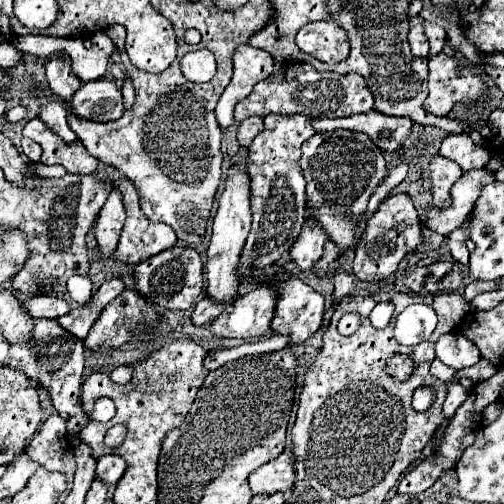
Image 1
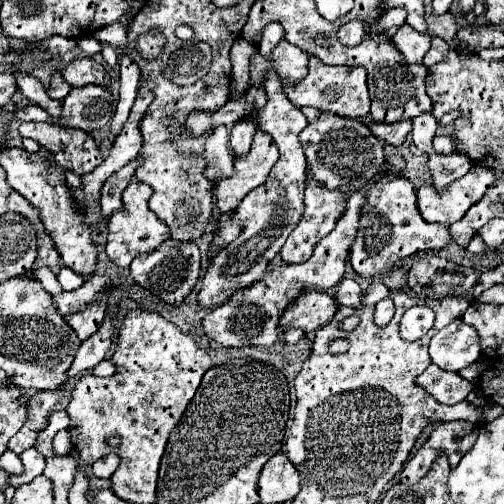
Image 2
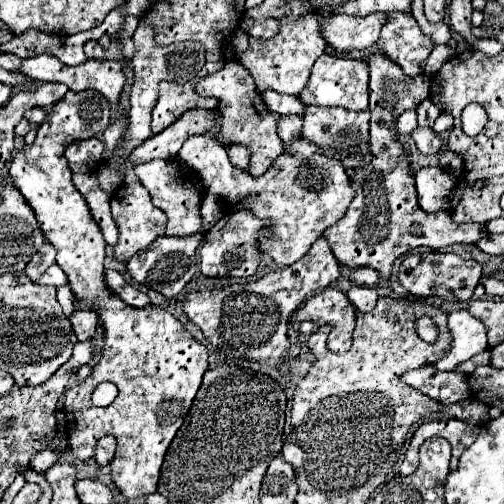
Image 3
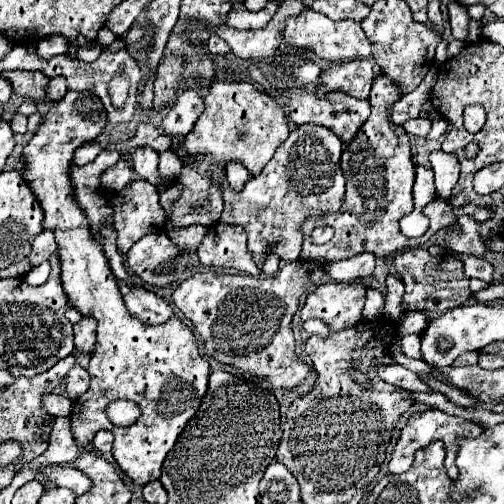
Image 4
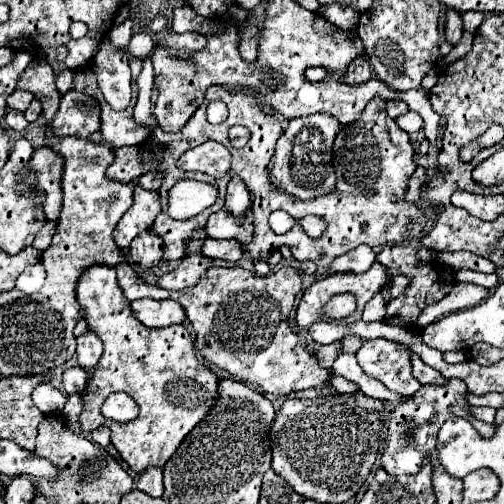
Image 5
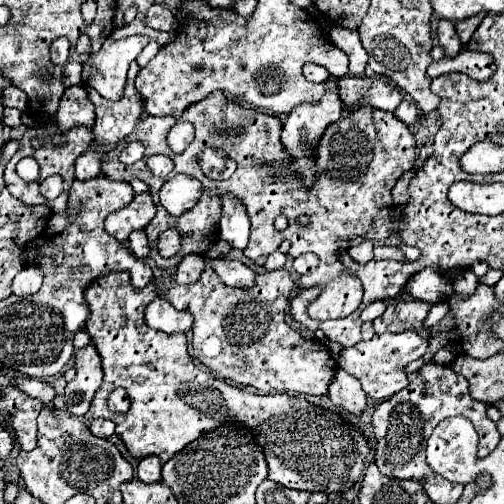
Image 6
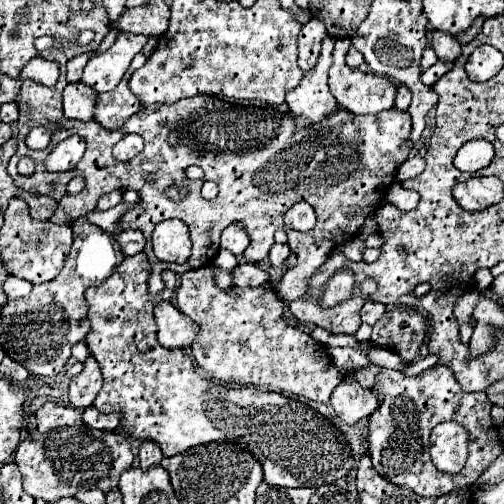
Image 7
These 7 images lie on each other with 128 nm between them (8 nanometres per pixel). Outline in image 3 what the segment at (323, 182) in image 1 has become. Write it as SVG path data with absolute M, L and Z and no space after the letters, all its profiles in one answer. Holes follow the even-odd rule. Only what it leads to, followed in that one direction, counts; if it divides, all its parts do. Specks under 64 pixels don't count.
M308 106L304 112L304 126L302 136L312 140L314 144L324 146L324 152L328 156L338 158L346 170L358 168L362 162L368 162L372 154L368 152L368 122L370 112L354 112L346 108L320 108L320 106Z

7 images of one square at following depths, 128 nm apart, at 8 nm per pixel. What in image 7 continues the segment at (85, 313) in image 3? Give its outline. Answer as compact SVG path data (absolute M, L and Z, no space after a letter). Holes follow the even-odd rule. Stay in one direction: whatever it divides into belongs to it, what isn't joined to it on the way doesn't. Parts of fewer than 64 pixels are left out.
M88 356L88 360L84 362L84 370L70 380L70 388L68 388L68 400L70 406L82 410L86 406L90 406L96 398L96 394L102 388L102 374L100 368L96 364L96 360L92 356Z

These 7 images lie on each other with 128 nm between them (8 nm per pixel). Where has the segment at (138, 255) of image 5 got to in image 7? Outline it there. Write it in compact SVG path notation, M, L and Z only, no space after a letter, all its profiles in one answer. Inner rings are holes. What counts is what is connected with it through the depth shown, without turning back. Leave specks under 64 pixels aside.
M124 230L120 234L116 234L116 242L120 244L120 250L124 256L132 256L132 254L138 254L144 250L144 236L142 232L136 232L136 230Z

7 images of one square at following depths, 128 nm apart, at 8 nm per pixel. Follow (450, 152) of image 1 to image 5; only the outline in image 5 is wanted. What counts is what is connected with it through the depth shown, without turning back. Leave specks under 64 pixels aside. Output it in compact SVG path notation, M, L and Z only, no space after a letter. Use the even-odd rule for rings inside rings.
M408 110L408 112L402 114L402 116L398 116L398 118L396 118L396 124L398 124L402 130L406 130L406 132L416 132L416 130L420 130L420 128L424 126L422 118L420 118L416 112L412 112L412 110Z

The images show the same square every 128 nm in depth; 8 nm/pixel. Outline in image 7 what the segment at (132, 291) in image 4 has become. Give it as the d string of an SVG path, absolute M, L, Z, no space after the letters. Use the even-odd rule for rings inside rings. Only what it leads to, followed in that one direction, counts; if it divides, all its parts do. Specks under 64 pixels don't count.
M164 302L154 308L154 318L158 324L158 342L168 350L188 350L196 338L200 326L186 314L182 314L170 302Z

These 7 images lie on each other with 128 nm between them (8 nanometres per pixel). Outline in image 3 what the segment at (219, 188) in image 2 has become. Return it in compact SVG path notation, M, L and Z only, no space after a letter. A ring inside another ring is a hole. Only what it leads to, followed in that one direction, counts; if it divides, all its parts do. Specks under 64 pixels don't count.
M235 60L227 61L222 70L206 76L200 82L198 94L214 96L218 100L218 106L214 110L218 114L218 126L216 126L214 138L226 146L244 144L252 152L248 172L254 177L264 174L270 168L270 164L276 160L280 150L284 150L284 142L276 132L276 124L280 122L282 116L266 108L246 68Z

